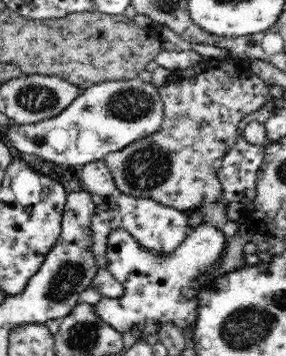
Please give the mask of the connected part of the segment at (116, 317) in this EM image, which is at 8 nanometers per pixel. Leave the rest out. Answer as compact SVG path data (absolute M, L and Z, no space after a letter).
M203 222L190 230L184 242L172 252L161 254L144 248L126 229L116 228L106 240L106 264L114 279L123 286L119 297L102 297L94 306L96 315L119 333L146 322L173 322L181 329L194 324L198 314L197 294L216 282L222 272L214 269L226 246L222 230Z

